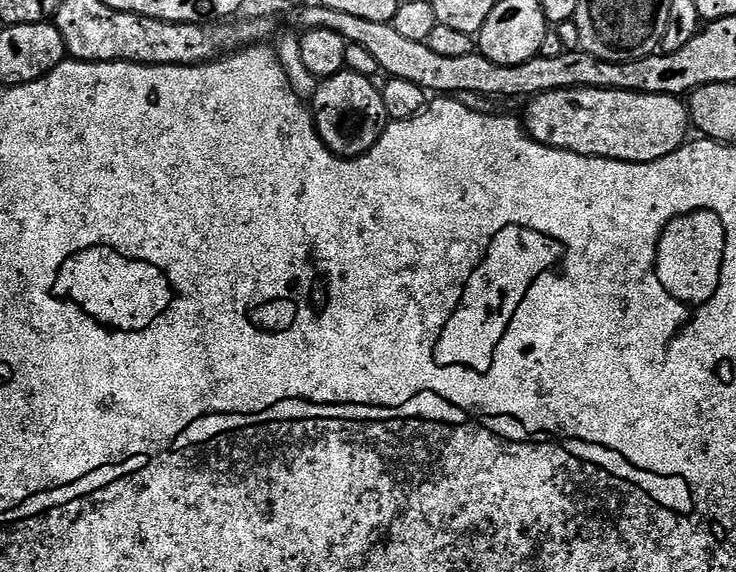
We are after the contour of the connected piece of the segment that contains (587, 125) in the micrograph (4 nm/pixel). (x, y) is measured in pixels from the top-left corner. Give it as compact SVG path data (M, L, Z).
M567 88L566 90L554 90L553 92L541 92L538 96L533 96L527 101L528 109L522 115L522 123L529 136L537 140L542 146L547 148L557 148L567 152L577 152L583 156L597 156L607 160L621 160L631 164L649 164L658 158L666 158L674 150L678 150L689 139L690 133L690 113L688 105L679 96L663 96L662 94L650 94L649 92L615 92L605 88Z

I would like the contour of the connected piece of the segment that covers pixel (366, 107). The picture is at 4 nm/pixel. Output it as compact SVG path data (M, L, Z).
M347 70L334 74L328 80L319 81L319 88L310 101L312 121L320 136L320 141L338 158L359 158L366 155L378 142L381 131L385 127L386 117L383 110L381 89L372 83L373 81L369 77Z

